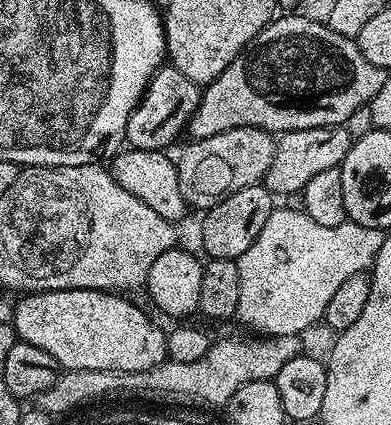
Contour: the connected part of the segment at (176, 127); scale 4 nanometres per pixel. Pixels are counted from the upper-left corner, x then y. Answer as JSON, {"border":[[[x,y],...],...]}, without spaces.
{"border":[[[171,64],[161,65],[156,75],[148,81],[140,103],[134,112],[130,112],[130,120],[126,120],[125,143],[133,150],[167,151],[167,146],[180,133],[183,135],[187,131],[200,103],[201,93],[201,83],[190,80],[190,76],[182,76],[182,72],[178,72],[178,68]]]}

